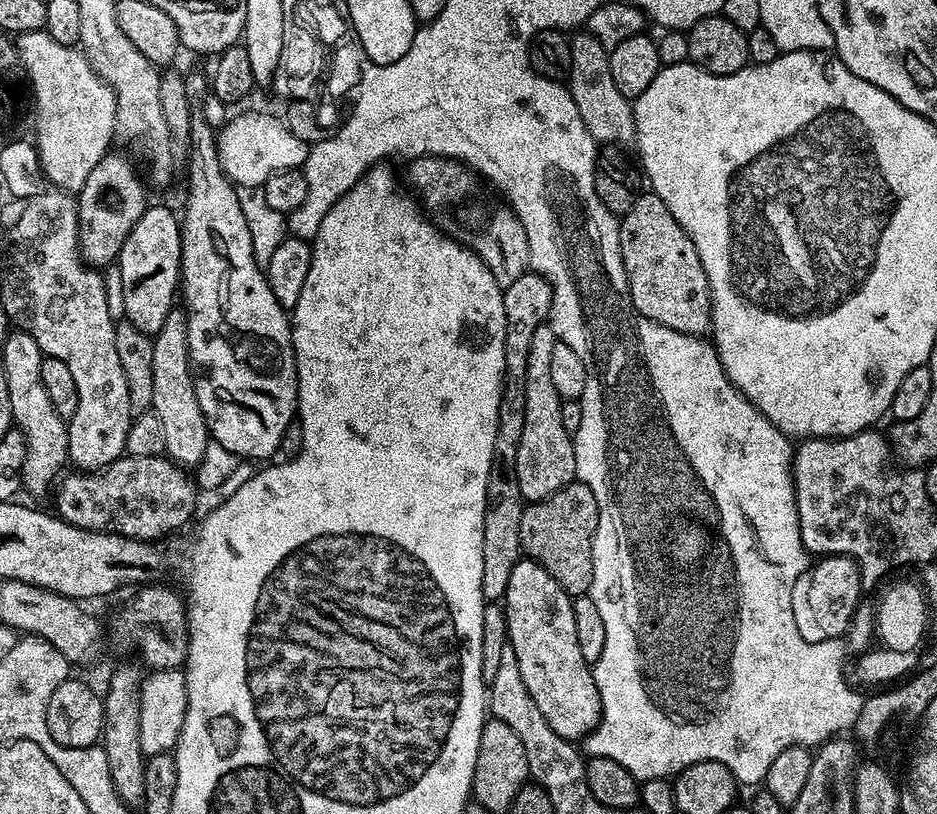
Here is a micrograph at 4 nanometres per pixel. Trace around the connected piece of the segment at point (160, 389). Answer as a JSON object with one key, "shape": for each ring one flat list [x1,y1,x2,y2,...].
{"shape":[[180,308,172,309,165,325,153,337,152,344,154,398,151,411,156,412,158,422,162,422,162,431,166,437,165,453,176,464,197,466,206,452,210,433,202,406,198,406,195,377,189,358,187,313]]}

